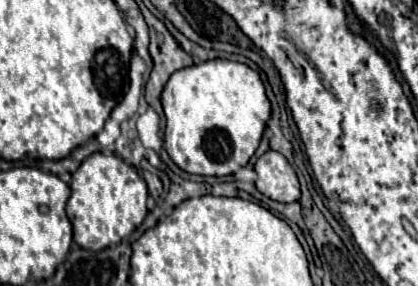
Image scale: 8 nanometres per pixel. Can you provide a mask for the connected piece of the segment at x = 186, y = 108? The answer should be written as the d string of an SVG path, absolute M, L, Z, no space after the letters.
M211 59L201 61L191 67L185 67L183 71L175 71L171 79L167 81L167 87L163 87L161 105L167 117L165 127L165 149L169 157L187 173L195 175L233 175L239 167L247 165L251 155L261 143L265 125L271 117L271 101L265 95L265 85L257 71L251 67L227 61L227 59Z

